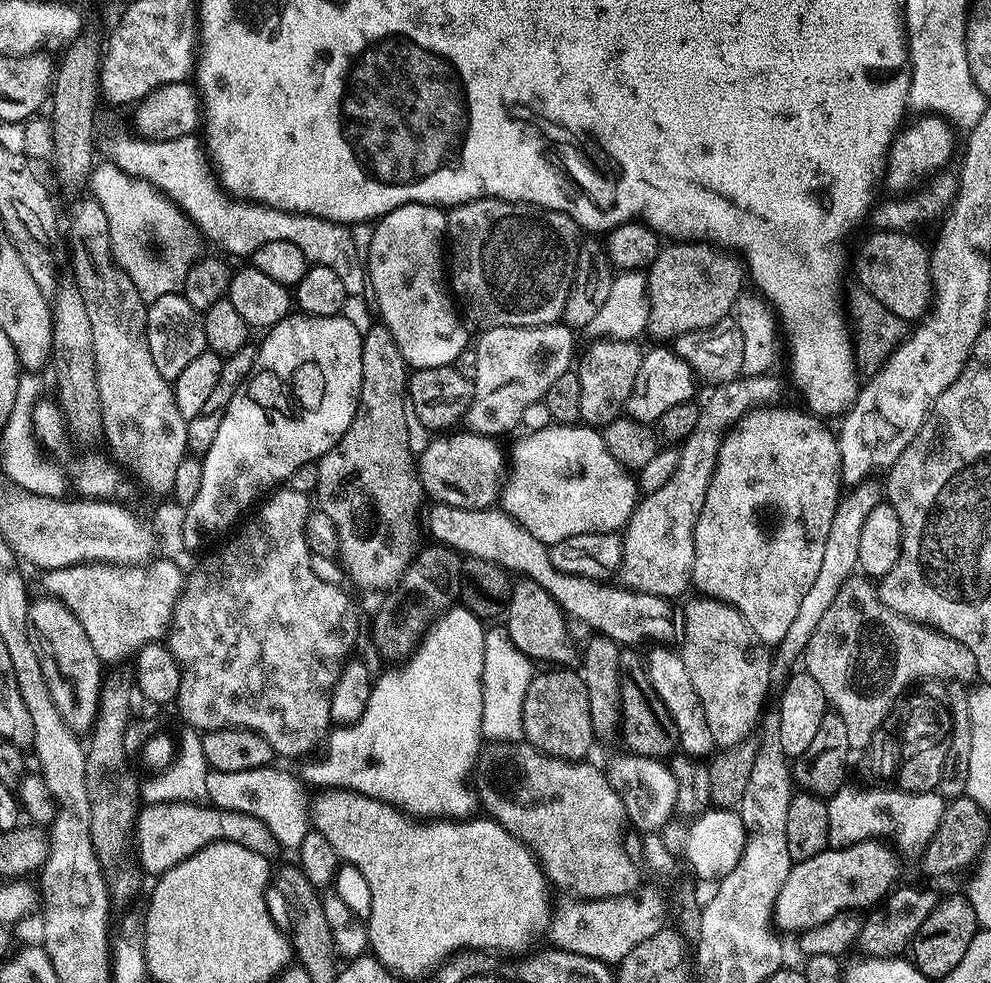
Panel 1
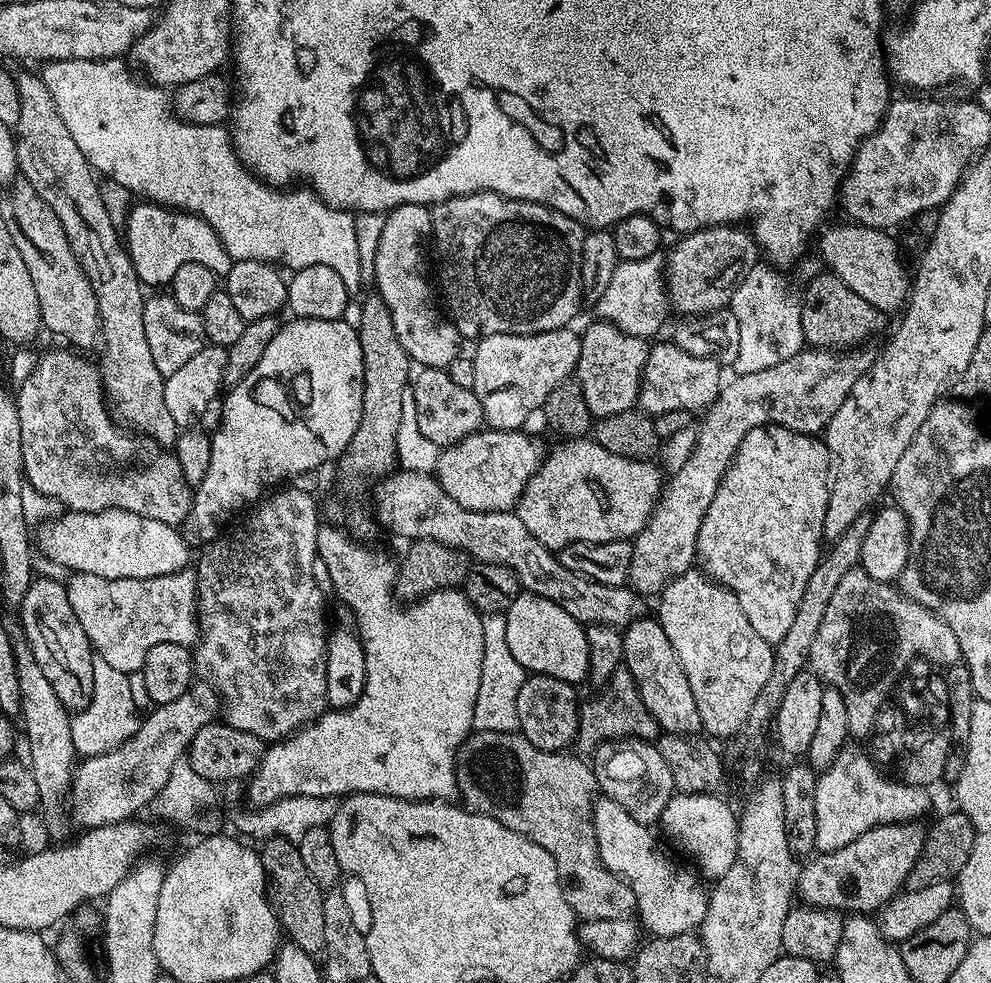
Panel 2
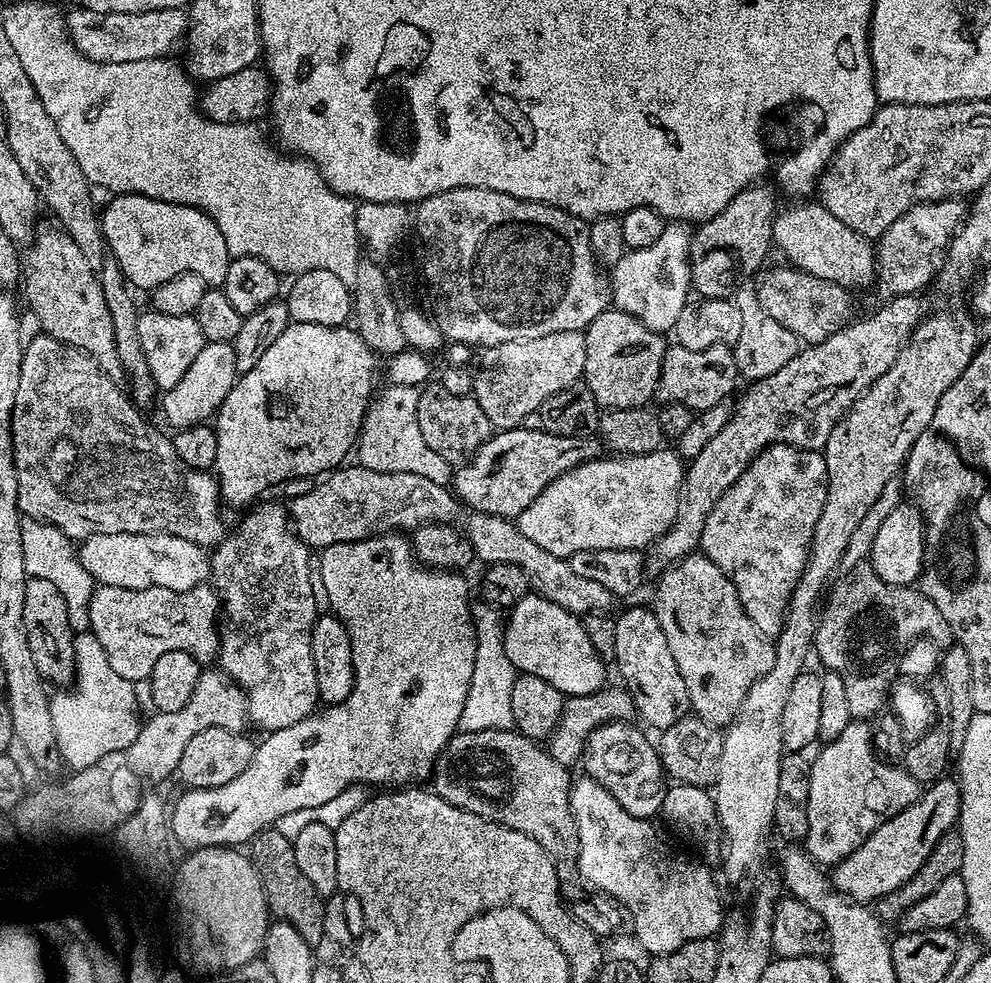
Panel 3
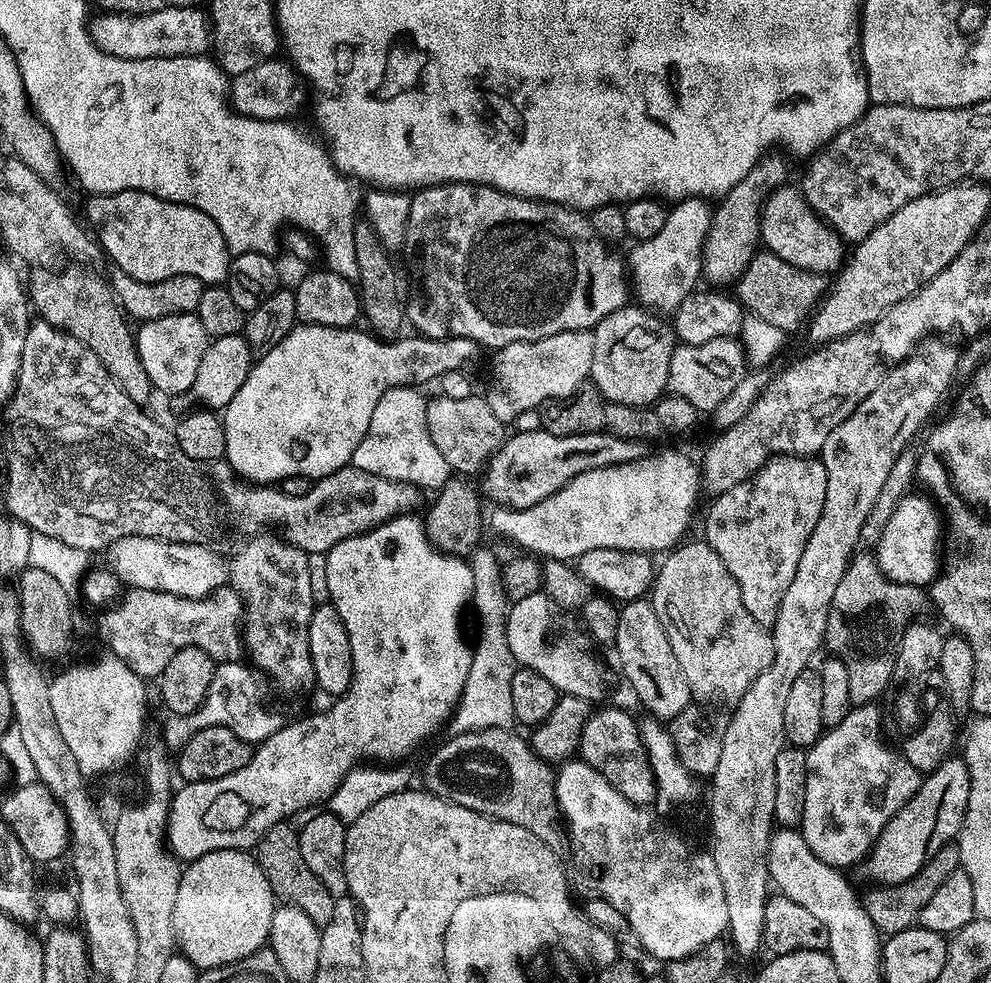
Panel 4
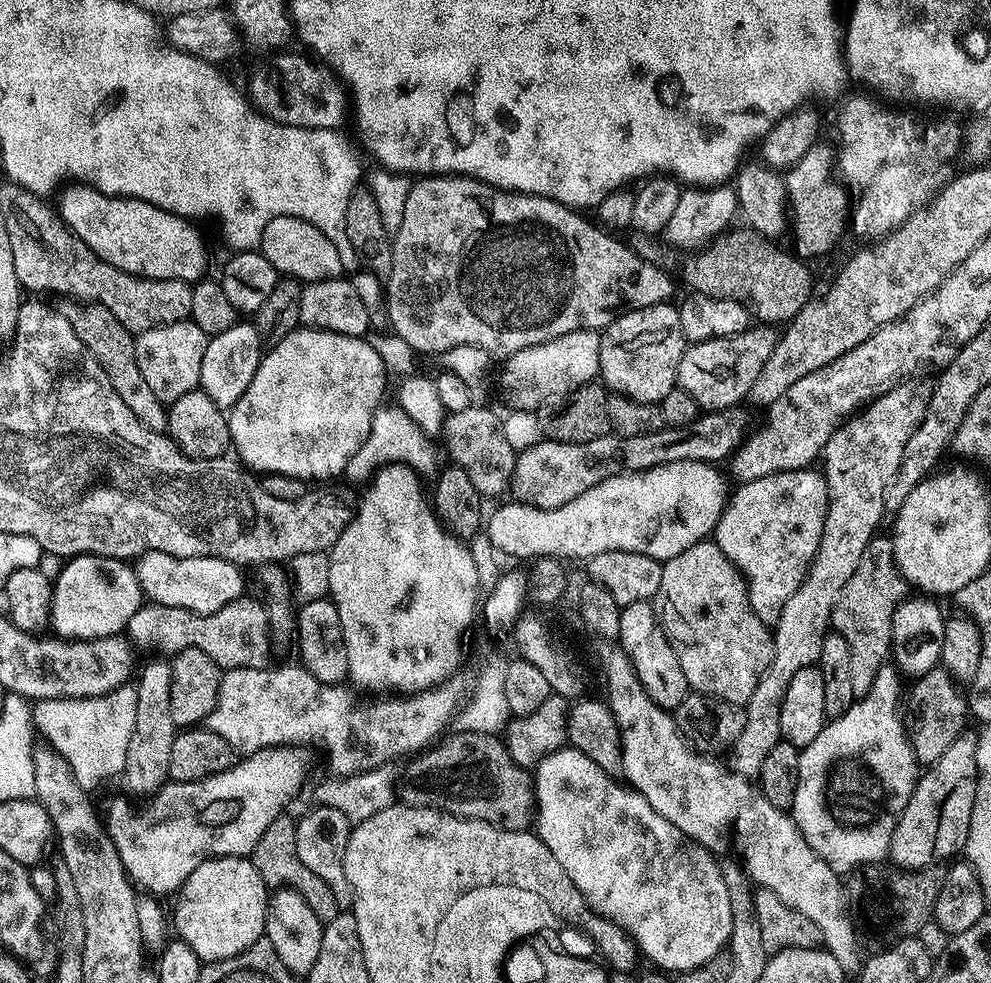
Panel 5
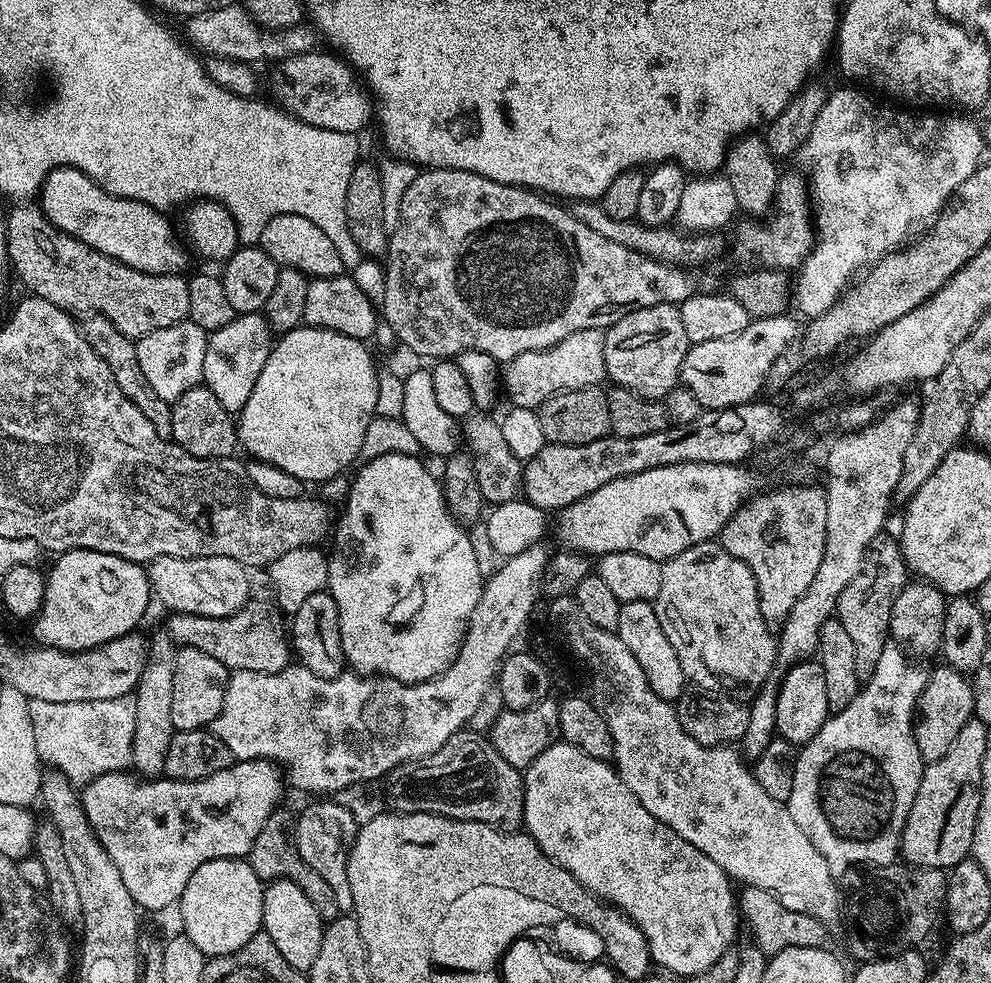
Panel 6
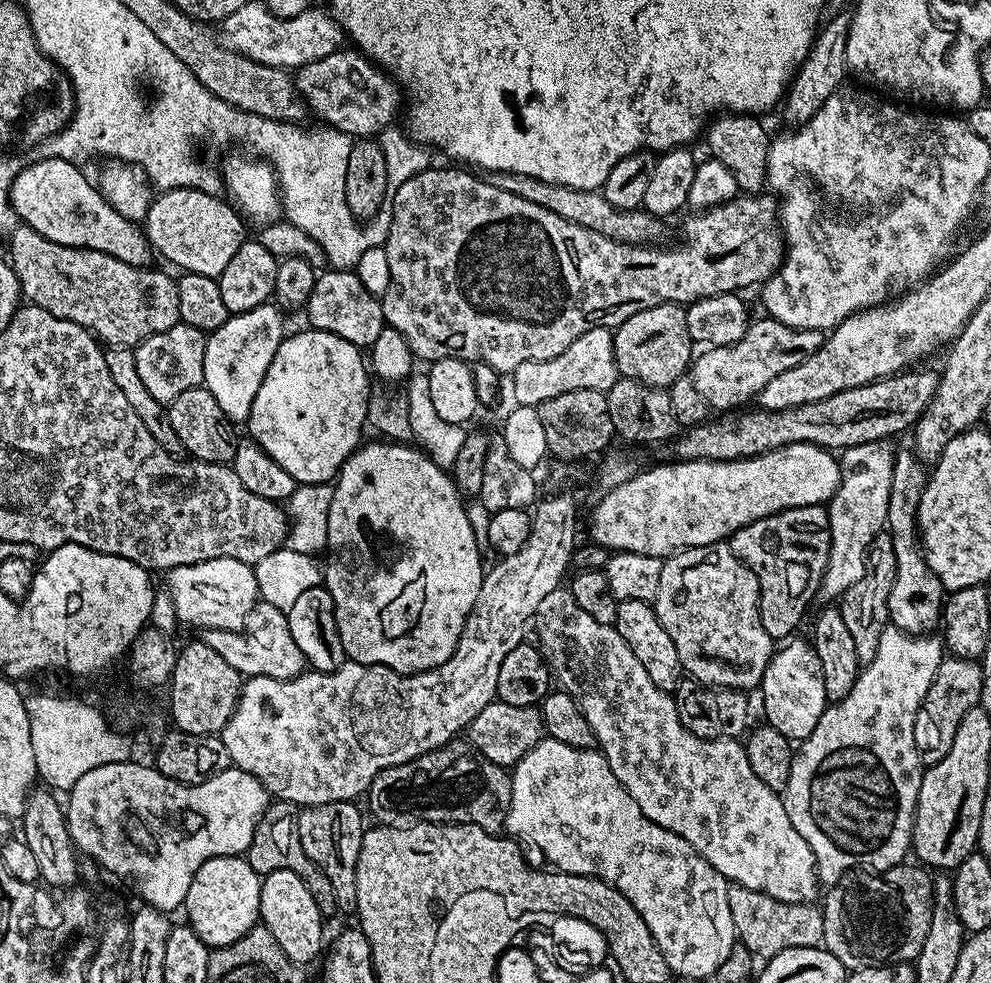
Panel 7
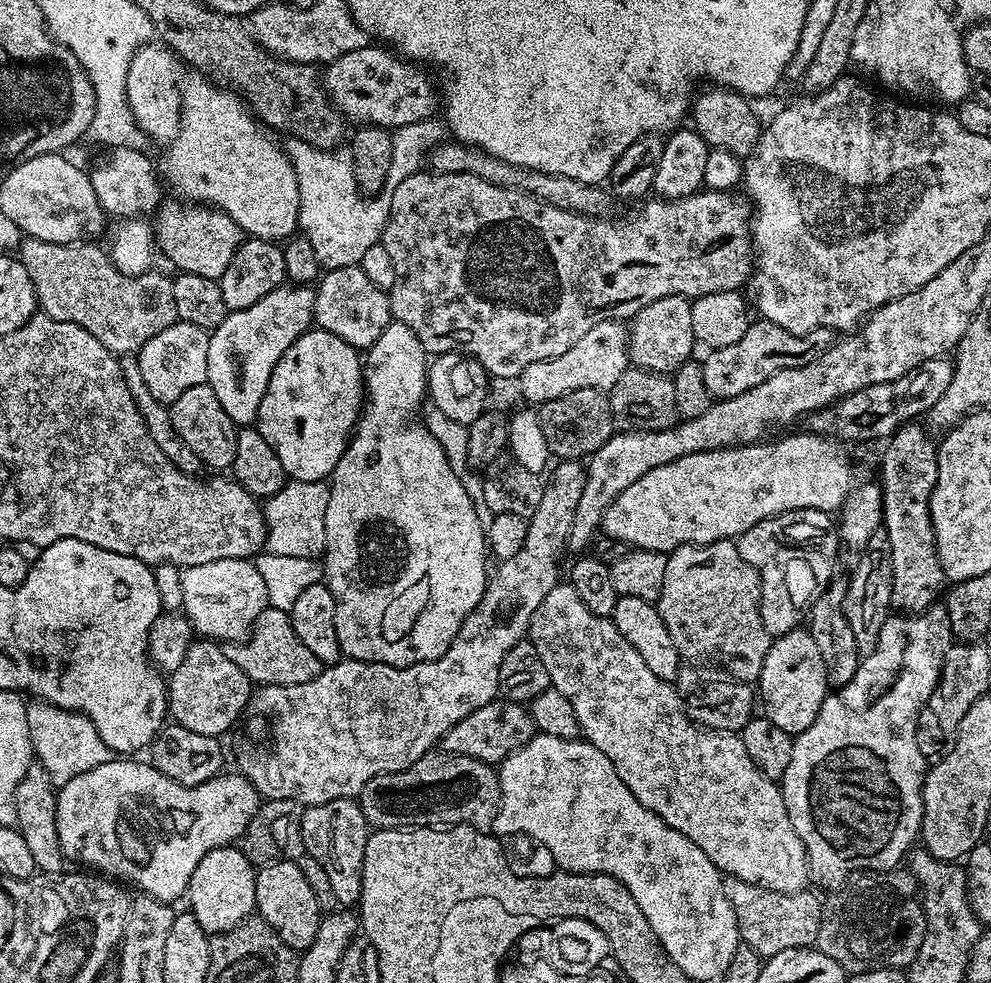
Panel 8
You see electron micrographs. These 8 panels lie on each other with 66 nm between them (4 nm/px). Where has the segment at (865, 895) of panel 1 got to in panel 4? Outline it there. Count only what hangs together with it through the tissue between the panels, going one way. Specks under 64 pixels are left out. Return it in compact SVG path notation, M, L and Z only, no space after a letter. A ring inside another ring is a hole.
M949 758L920 781L920 789L886 822L882 834L863 861L862 869L880 886L901 884L922 870L933 852L953 843L960 835L970 798L968 768L960 758Z

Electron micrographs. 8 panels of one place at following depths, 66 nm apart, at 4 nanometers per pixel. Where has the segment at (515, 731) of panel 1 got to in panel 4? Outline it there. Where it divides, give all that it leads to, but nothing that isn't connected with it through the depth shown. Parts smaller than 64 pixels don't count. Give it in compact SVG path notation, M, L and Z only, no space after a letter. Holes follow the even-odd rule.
M481 546L472 553L470 563L474 578L470 608L471 611L476 611L476 616L480 619L480 633L477 634L476 644L474 643L472 648L470 674L466 674L466 686L446 725L452 736L487 728L511 729L516 718L510 682L514 680L518 665L514 654L510 654L510 642L506 638L510 601L500 578L502 560L487 546Z

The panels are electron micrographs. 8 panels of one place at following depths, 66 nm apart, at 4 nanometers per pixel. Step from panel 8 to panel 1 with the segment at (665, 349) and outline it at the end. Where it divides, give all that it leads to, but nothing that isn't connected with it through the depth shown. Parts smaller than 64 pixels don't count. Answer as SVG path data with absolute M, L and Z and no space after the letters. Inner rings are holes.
M596 338L578 360L575 373L582 382L581 421L597 430L614 422L625 411L630 390L634 390L634 378L638 378L638 366L642 366L644 352L639 343L630 340L610 340ZM581 359L581 360L580 360ZM580 364L580 368L579 368Z

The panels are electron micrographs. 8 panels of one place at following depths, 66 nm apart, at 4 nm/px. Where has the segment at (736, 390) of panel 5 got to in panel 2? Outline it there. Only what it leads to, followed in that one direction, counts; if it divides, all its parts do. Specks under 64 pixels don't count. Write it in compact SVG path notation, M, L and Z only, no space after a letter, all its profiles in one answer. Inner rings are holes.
M674 342L653 343L648 349L644 374L640 379L639 411L655 418L670 410L686 410L693 414L703 413L718 398L722 387L720 380L721 361L715 358L698 358L686 354Z

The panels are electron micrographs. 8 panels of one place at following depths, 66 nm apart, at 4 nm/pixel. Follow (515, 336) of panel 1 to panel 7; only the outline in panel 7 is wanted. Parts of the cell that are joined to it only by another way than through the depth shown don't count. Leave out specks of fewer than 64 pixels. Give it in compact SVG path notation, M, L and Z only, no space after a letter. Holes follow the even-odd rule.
M606 328L586 330L586 334L582 334L582 338L574 338L574 342L570 342L570 346L566 346L566 350L558 354L558 358L522 362L522 366L518 366L510 374L515 403L531 408L550 398L558 398L558 394L566 394L570 390L593 388L606 394L610 386L614 386L614 382L619 379L621 374L614 358L614 338Z

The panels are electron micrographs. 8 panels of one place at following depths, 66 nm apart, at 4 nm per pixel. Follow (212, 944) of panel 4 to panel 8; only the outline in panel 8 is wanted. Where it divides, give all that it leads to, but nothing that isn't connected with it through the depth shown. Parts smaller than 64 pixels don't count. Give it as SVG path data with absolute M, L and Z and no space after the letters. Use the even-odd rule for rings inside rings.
M236 846L210 850L210 854L206 854L198 866L194 866L186 901L192 916L198 918L198 926L202 926L204 932L228 932L253 915L256 907L256 873L257 869Z

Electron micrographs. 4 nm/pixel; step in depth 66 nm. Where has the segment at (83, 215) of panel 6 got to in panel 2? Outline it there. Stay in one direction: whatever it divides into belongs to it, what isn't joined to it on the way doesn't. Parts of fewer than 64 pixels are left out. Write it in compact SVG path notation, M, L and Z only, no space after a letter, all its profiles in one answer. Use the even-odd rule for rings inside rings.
M140 202L140 205L129 209L124 226L124 244L132 268L147 287L169 285L178 270L191 262L206 267L218 278L226 278L232 269L234 262L221 246L221 240L200 216L165 208L164 205Z

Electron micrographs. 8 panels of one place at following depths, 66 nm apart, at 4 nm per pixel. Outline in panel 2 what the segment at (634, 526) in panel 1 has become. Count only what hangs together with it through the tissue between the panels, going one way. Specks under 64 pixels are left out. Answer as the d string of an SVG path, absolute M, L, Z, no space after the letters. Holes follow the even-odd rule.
M803 350L794 354L784 362L771 366L768 370L755 371L754 374L742 374L721 387L718 398L703 413L704 422L699 423L697 444L687 459L685 466L678 473L667 477L663 485L660 499L656 501L656 510L646 522L646 526L632 540L632 561L628 584L645 598L655 597L674 578L689 571L696 560L696 543L698 530L702 530L702 518L706 518L706 510L710 510L710 502L714 502L714 494L718 494L718 486L732 465L734 454L742 444L742 438L750 430L761 428L767 424L777 424L795 432L820 434L827 429L830 418L846 402L854 382L872 367L873 357L867 356L864 350L844 350L839 356L836 350Z

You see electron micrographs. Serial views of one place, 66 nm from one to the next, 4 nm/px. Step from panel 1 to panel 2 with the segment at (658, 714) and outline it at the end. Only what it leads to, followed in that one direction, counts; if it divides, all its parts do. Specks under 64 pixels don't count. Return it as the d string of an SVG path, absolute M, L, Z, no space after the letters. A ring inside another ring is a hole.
M621 666L614 670L607 684L599 689L597 696L585 699L580 706L579 743L595 746L605 744L607 740L646 740L655 741L661 735L660 723L646 710L646 702L642 702L642 694L628 673L628 669Z

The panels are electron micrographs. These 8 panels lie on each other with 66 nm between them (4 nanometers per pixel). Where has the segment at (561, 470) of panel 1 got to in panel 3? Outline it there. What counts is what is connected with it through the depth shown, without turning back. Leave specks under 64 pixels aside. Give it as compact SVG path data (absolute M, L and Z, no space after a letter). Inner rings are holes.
M668 446L641 456L608 454L566 470L514 522L542 550L569 557L578 550L647 549L678 514L686 464Z

